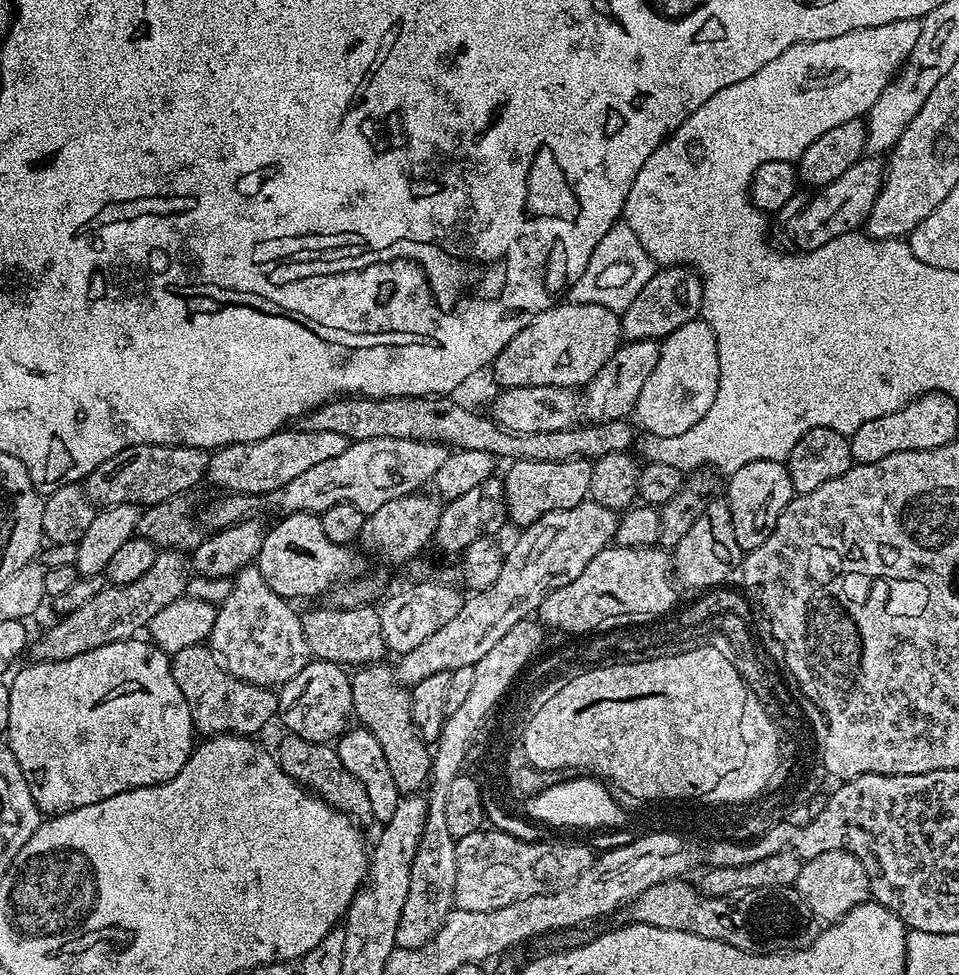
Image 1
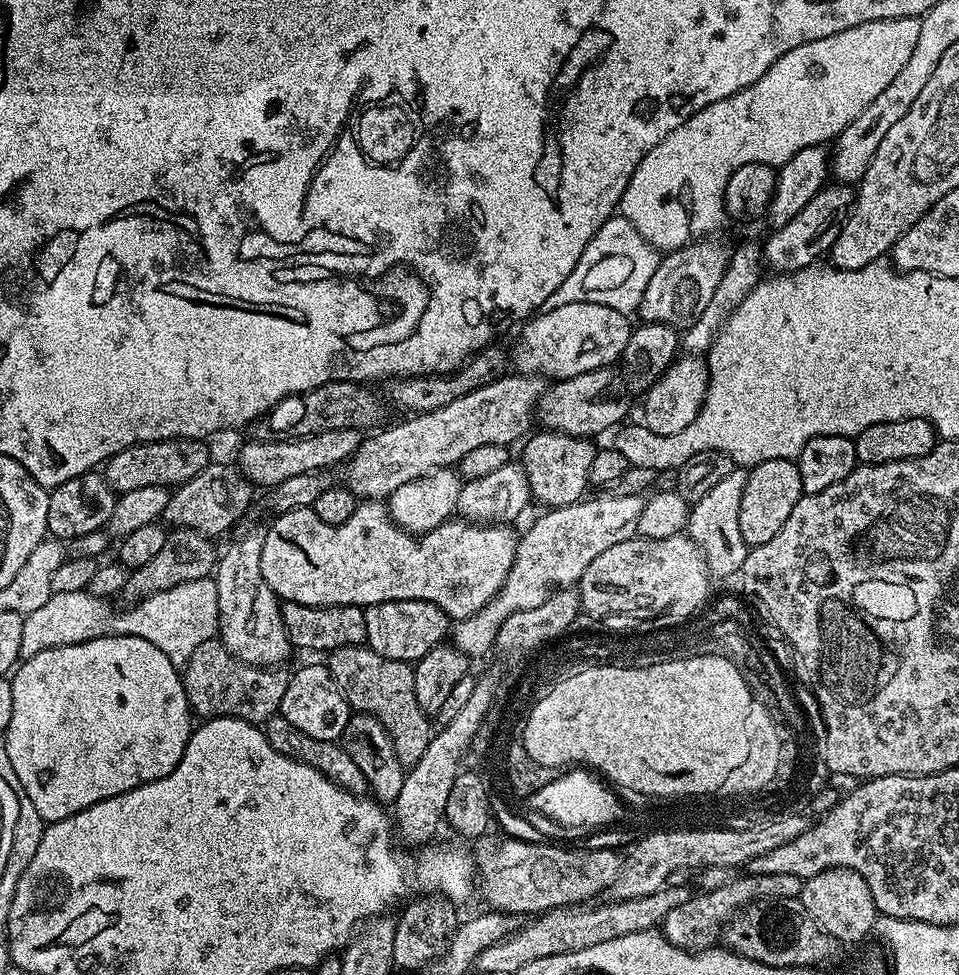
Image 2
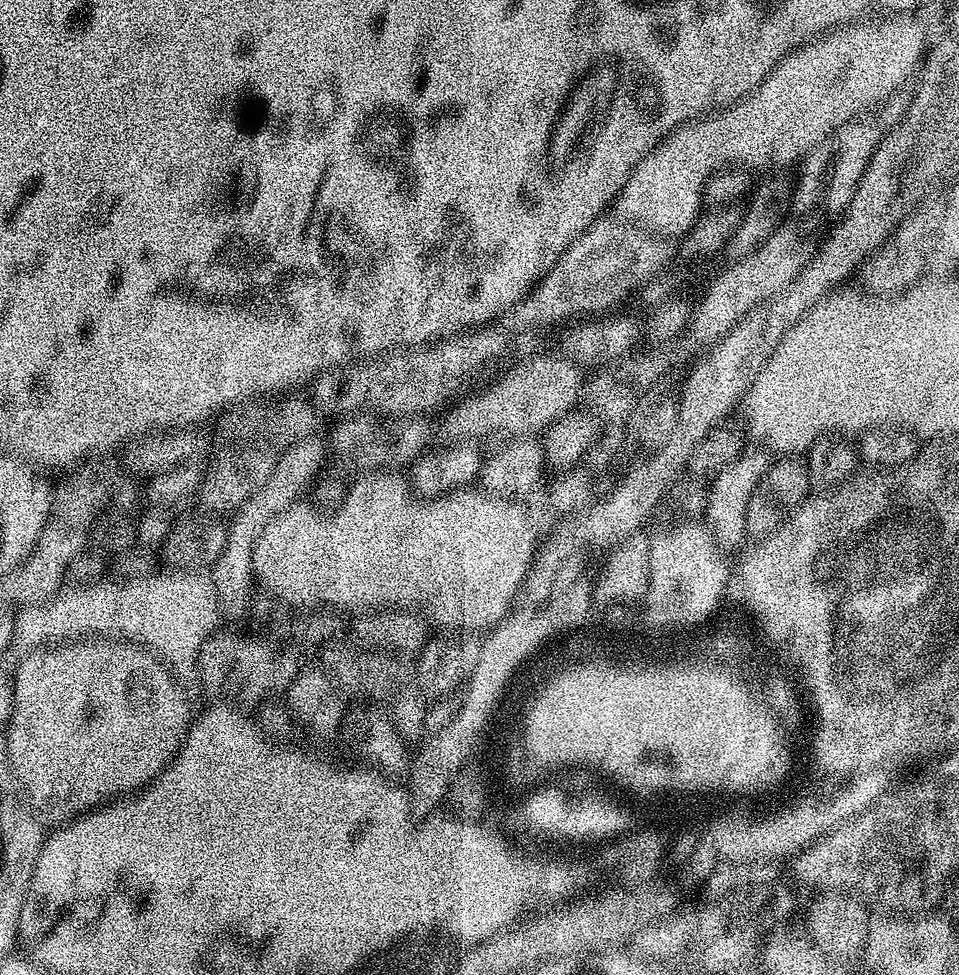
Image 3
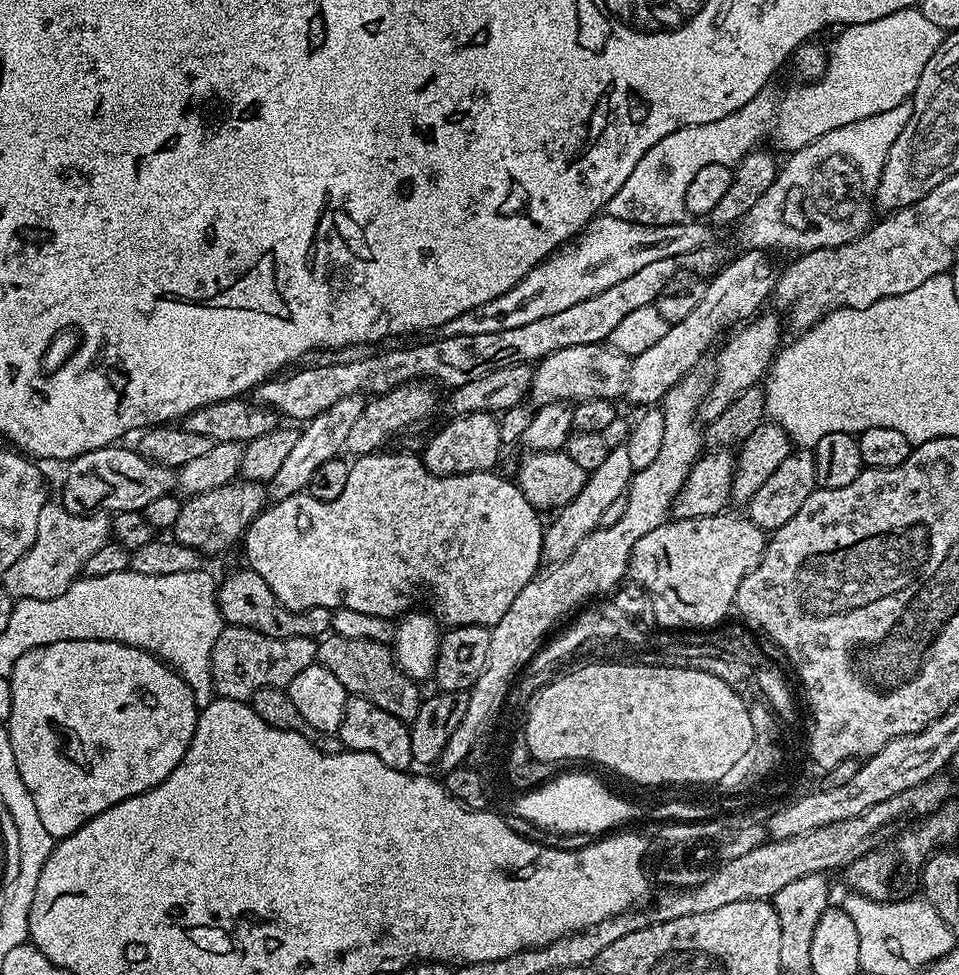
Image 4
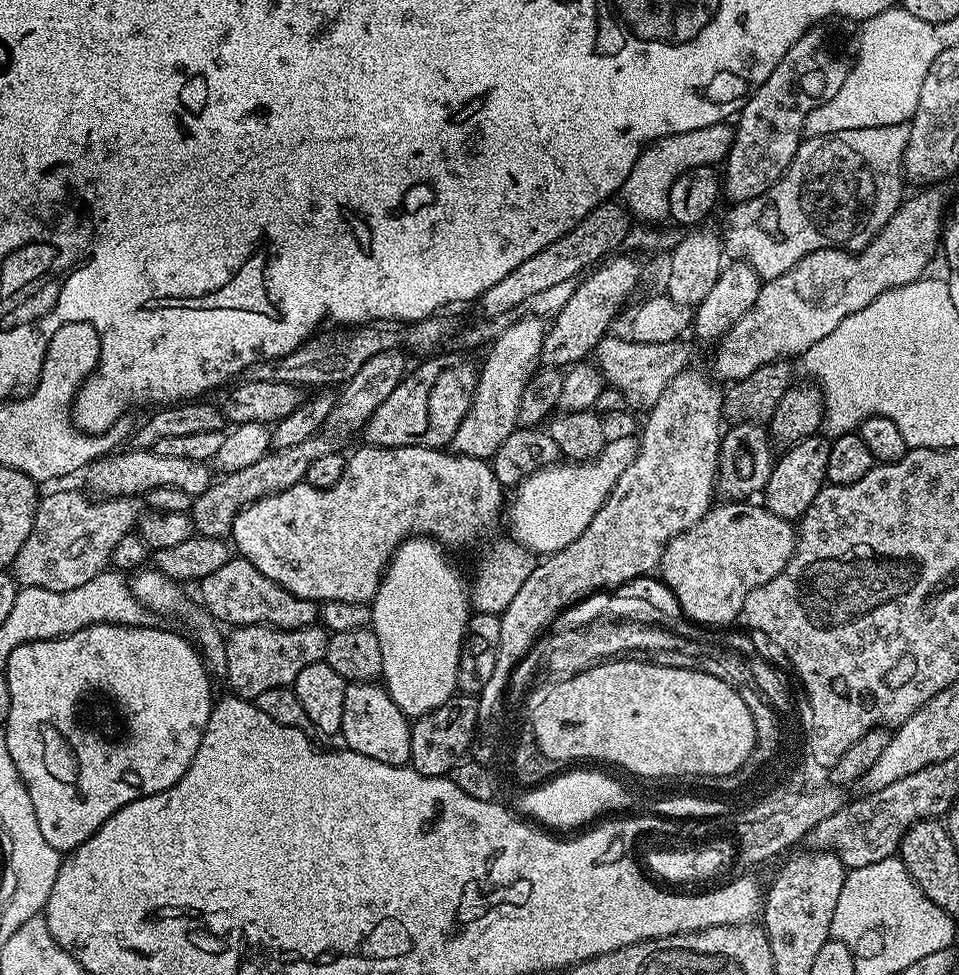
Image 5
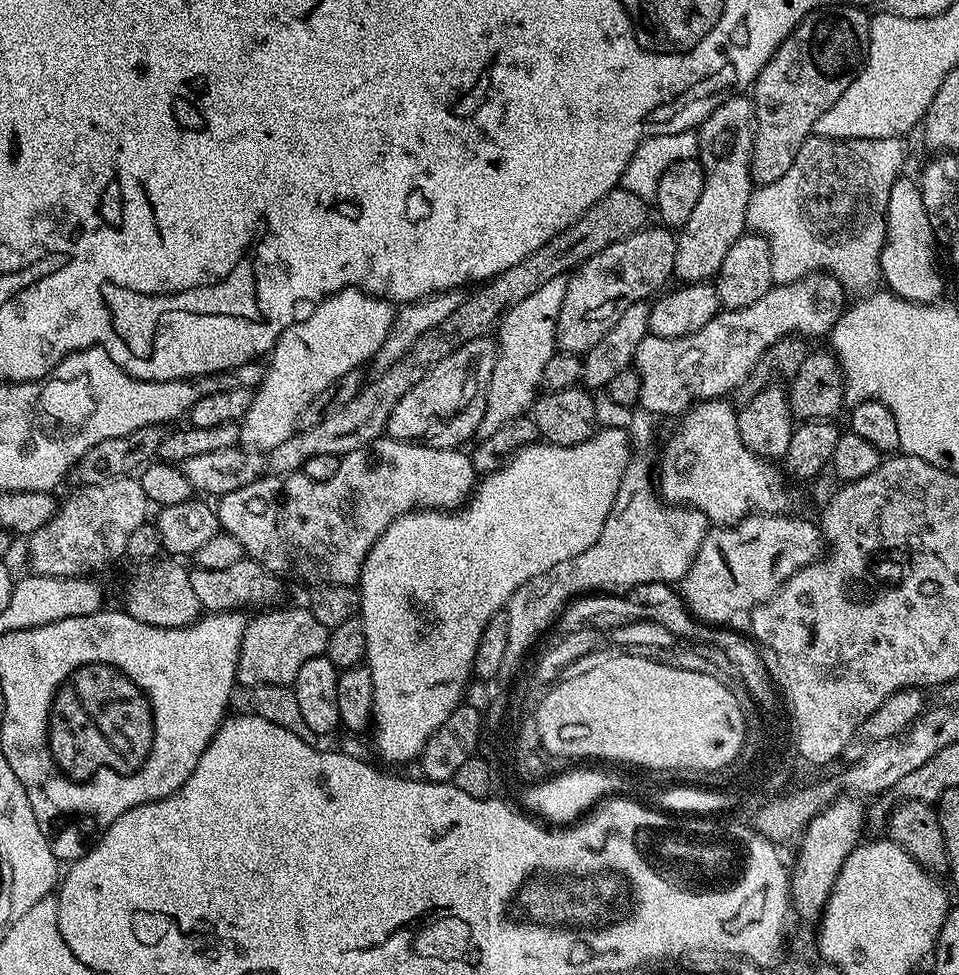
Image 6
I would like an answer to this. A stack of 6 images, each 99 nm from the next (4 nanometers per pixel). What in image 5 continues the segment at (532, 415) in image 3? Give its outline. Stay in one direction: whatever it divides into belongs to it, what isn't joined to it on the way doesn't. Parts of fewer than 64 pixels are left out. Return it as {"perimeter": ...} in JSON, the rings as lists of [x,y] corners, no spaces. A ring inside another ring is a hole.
{"perimeter":[[[606,334],[596,343],[594,363],[604,376],[607,387],[622,390],[626,394],[629,409],[647,410],[662,398],[662,390],[670,386],[670,382],[679,372],[685,371],[688,364],[688,348],[684,342],[670,344],[647,344],[631,338],[623,340],[620,336]]]}

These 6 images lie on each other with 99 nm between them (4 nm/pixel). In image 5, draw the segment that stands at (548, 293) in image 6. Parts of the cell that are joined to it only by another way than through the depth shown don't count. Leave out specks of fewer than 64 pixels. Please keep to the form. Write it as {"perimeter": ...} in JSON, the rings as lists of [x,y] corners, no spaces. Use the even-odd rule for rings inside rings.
{"perimeter":[[[528,319],[532,320],[516,320],[509,328],[507,325],[500,335],[491,341],[490,347],[487,349],[487,351],[489,350],[488,361],[485,362],[484,368],[482,364],[476,377],[476,393],[472,395],[470,410],[466,414],[466,418],[462,418],[458,430],[454,430],[454,438],[450,445],[451,451],[461,456],[473,456],[479,460],[491,461],[498,446],[502,446],[502,442],[506,442],[506,438],[510,438],[512,431],[518,427],[518,406],[522,402],[526,382],[531,378],[532,373],[537,371],[540,351],[546,335],[546,324],[543,319]]]}

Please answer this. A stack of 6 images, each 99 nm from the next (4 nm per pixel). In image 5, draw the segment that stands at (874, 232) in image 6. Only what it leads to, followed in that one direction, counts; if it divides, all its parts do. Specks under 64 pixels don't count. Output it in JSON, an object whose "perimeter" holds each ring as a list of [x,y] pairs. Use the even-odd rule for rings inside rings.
{"perimeter":[[[905,122],[801,139],[800,149],[794,154],[788,170],[767,196],[729,207],[722,227],[725,257],[746,262],[760,275],[761,281],[766,281],[786,274],[786,270],[806,258],[806,254],[814,254],[814,250],[840,248],[843,252],[860,252],[880,233],[882,226],[890,222],[905,199],[904,155],[911,129],[911,123]]]}

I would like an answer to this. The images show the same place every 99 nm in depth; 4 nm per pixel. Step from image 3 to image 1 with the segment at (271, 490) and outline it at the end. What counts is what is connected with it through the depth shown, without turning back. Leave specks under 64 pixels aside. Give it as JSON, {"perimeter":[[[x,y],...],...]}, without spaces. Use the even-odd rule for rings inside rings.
{"perimeter":[[[249,566],[237,572],[231,584],[228,597],[219,601],[214,630],[207,639],[216,659],[239,680],[270,689],[289,684],[313,659],[310,646],[306,646],[306,633],[302,631],[301,613],[270,590],[259,567]]]}

